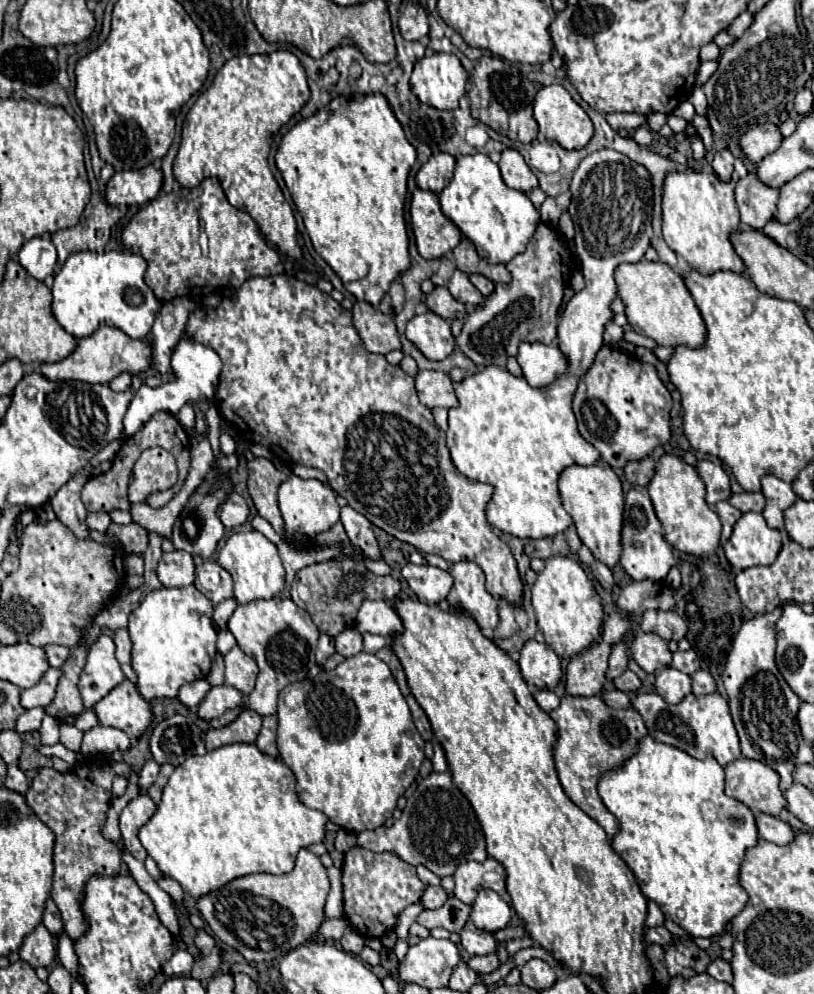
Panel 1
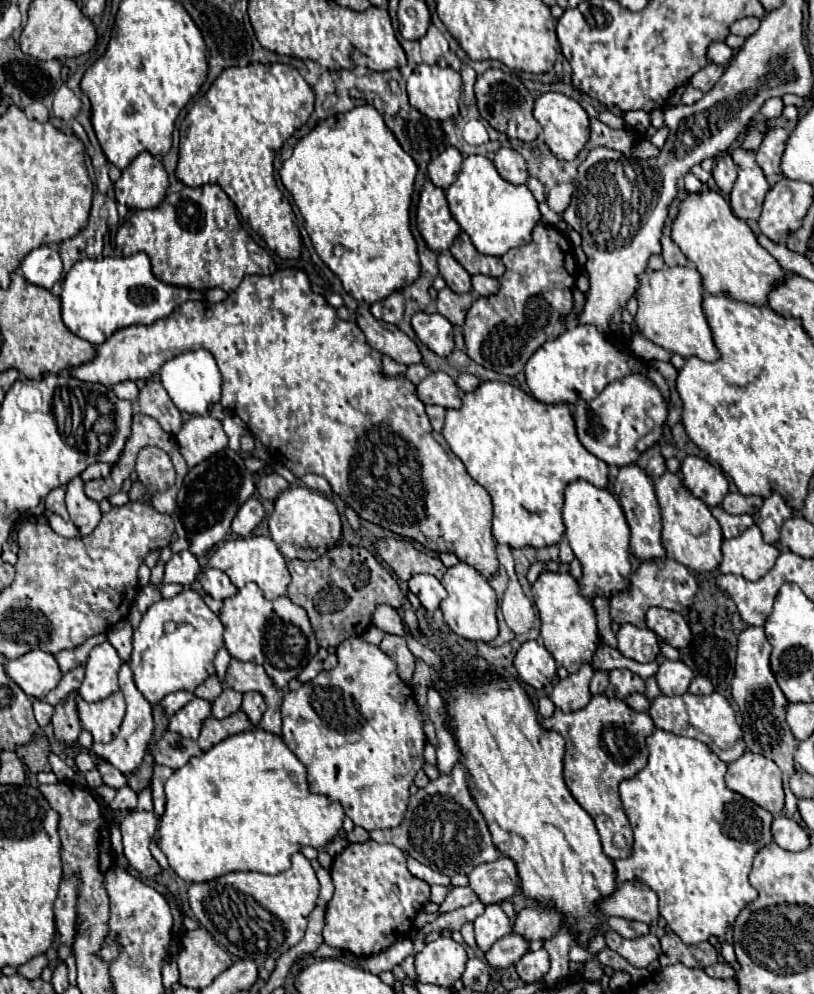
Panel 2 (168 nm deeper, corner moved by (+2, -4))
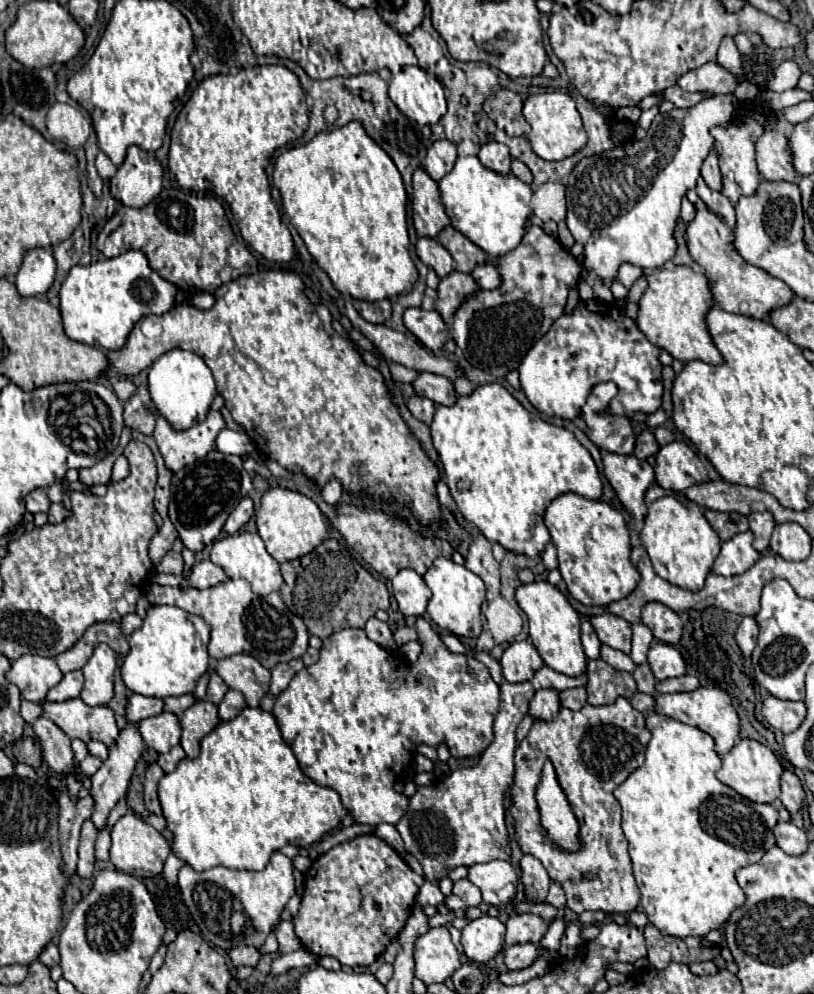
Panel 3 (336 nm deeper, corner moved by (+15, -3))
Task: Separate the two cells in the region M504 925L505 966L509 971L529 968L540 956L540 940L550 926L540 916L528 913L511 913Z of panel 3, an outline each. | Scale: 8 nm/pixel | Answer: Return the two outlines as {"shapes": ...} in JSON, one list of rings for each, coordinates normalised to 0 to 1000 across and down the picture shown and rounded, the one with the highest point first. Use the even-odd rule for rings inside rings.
{"shapes":[[[[628,919],[619,931],[622,938],[619,940],[618,958],[620,954],[633,950],[654,949],[663,953],[663,946],[676,934],[663,922],[649,919],[635,921]]],[[[654,949],[633,950],[619,956],[619,968],[625,977],[650,974],[662,962],[662,953]]]]}

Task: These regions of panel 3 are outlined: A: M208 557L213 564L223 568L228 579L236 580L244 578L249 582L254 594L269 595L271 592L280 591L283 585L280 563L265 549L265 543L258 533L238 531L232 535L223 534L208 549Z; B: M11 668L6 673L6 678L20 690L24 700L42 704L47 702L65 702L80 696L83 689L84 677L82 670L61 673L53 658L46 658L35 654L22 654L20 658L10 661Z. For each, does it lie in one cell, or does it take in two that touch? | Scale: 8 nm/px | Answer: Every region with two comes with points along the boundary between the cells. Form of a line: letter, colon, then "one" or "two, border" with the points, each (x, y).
A: one
B: two, border (64, 674), (45, 695), (46, 700)

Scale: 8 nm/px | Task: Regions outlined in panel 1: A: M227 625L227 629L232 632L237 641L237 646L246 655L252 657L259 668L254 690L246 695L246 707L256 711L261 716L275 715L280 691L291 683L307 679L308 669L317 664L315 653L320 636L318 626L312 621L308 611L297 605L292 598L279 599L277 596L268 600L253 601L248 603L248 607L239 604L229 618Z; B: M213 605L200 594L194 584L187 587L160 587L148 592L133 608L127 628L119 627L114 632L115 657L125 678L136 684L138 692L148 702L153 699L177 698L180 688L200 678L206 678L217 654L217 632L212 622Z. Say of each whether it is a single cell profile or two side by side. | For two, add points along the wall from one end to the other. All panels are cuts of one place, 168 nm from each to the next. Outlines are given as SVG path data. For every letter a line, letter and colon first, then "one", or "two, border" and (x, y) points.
A: one
B: two, border (127, 628), (130, 639), (130, 666), (135, 674), (136, 683)

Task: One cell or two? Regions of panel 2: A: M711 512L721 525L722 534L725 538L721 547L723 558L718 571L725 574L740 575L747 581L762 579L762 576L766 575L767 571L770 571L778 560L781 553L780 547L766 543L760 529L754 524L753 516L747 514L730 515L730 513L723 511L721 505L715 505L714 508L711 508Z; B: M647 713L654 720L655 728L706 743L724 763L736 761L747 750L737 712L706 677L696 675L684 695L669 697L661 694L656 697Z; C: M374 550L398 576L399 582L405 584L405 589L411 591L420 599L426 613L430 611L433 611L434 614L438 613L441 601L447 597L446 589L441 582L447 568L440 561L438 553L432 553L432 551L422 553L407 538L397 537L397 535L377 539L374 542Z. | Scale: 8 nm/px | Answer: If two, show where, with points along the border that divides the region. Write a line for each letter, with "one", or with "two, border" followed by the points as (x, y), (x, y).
A: two, border (754, 525), (749, 526), (737, 536), (725, 540)
B: two, border (714, 690), (705, 695), (688, 692)
C: two, border (440, 580), (433, 574), (418, 573), (414, 574), (405, 584)

